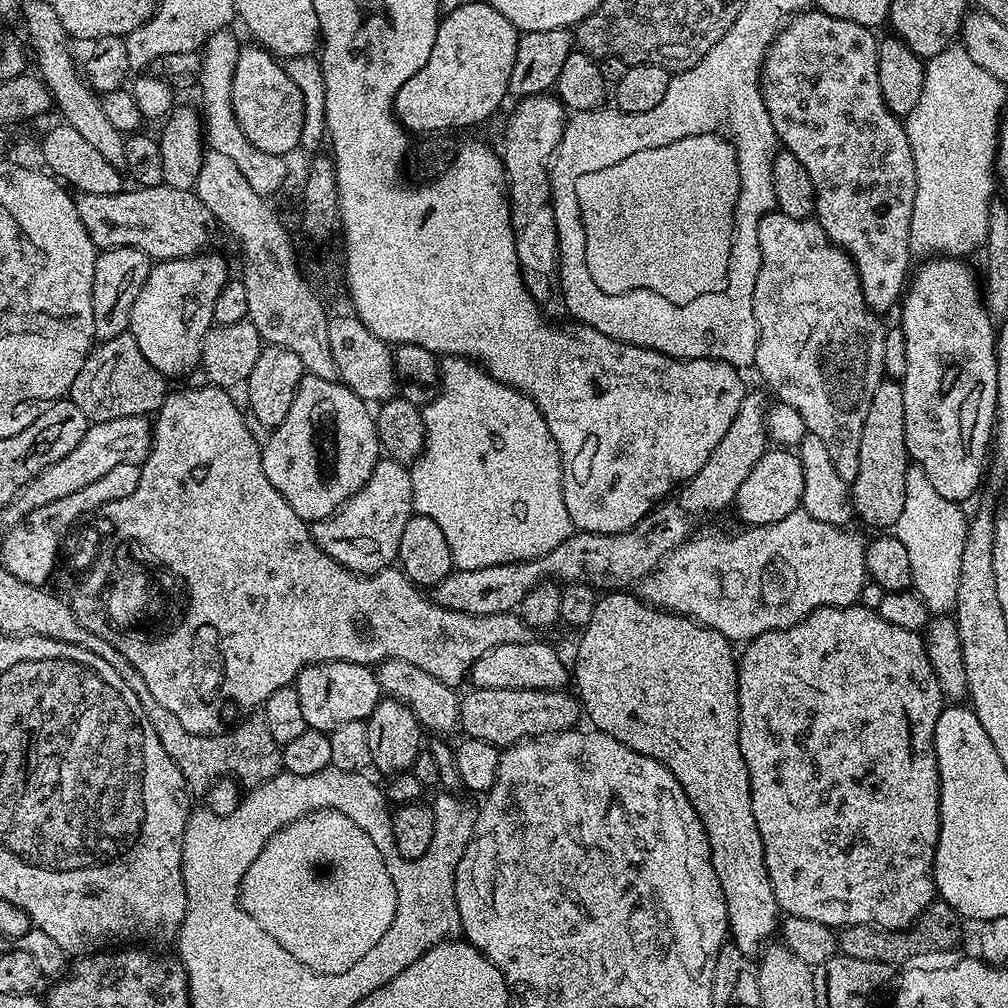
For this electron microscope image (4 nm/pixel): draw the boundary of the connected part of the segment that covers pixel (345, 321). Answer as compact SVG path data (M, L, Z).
M355 314L333 315L329 319L330 348L338 362L340 382L344 383L358 399L365 402L383 402L392 399L398 392L396 361L393 349L378 338Z

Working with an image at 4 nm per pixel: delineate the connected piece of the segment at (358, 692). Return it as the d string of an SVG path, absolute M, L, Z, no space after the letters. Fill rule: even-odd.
M331 660L321 664L307 664L297 674L294 687L302 701L302 714L309 729L314 732L331 734L338 726L355 720L367 721L371 712L382 699L380 683L375 671L369 665Z

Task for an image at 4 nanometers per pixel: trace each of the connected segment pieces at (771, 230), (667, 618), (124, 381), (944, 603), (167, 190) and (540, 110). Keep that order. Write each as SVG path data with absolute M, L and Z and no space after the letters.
M778 210L764 213L758 222L760 269L754 282L754 318L756 319L756 358L754 368L772 387L775 399L802 414L808 432L818 434L830 450L834 470L851 482L858 474L858 450L862 426L870 410L874 390L884 375L884 337L886 329L862 294L854 262L837 248L815 219L790 218Z
M612 590L601 595L596 601L590 622L579 633L580 645L576 648L574 684L576 680L577 689L575 688L575 691L578 693L583 715L586 720L592 723L589 725L595 731L605 732L607 736L614 737L615 740L622 742L630 750L654 758L662 766L666 766L670 770L670 774L674 774L674 778L682 786L686 798L690 798L690 806L694 806L694 810L708 835L710 854L714 862L714 874L718 874L718 882L722 886L722 894L726 898L731 943L736 944L737 948L747 958L755 957L765 947L766 942L773 939L774 933L781 923L782 913L774 898L774 890L766 870L766 858L762 850L762 834L758 834L758 822L754 822L748 771L740 749L740 703L736 693L738 660L734 652L732 656L733 645L722 634L718 634L718 630L707 628L704 624L698 624L691 620L689 616L680 616L677 612L665 612L663 608L654 608L652 605L644 603L639 595L633 594L631 596L630 593L631 591L628 590Z
M131 332L97 343L88 353L78 378L74 378L70 399L89 422L110 422L114 418L148 416L159 412L170 391L169 381L138 350Z
M909 467L906 474L906 502L894 535L910 554L912 588L924 599L929 613L948 614L955 609L958 578L962 574L962 550L968 540L968 520L957 501L942 498L921 468Z
M162 183L149 188L132 186L118 194L80 194L75 197L75 202L82 226L86 226L86 234L90 234L97 249L137 248L146 253L153 262L159 262L195 256L209 247L208 224L213 223L213 218L196 197L195 191L178 190Z
M552 94L525 96L517 104L514 114L508 120L506 142L502 147L511 222L516 222L512 227L515 253L518 254L524 284L540 311L548 319L560 320L569 311L561 288L559 228L553 212L548 212L540 204L544 198L551 198L551 165L564 133L566 109L559 97Z

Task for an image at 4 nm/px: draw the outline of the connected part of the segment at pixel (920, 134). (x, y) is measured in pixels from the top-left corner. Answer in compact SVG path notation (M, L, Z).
M949 46L942 50L942 54L931 57L927 61L924 69L924 85L922 86L922 98L918 98L918 106L906 118L906 127L908 130L908 141L910 150L914 154L914 170L916 171L916 193L914 194L914 214L910 218L910 242L908 251L913 257L932 258L937 254L964 254L960 252L972 252L983 249L987 242L987 212L991 209L991 201L994 199L992 193L992 176L994 180L994 169L996 168L996 146L998 143L998 133L1000 131L1000 122L1004 108L1005 85L994 78L994 74L986 74L970 54L966 54L963 46Z

